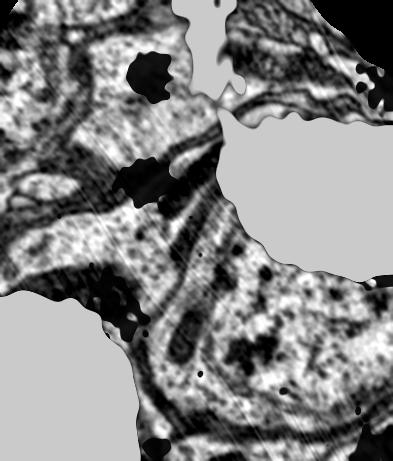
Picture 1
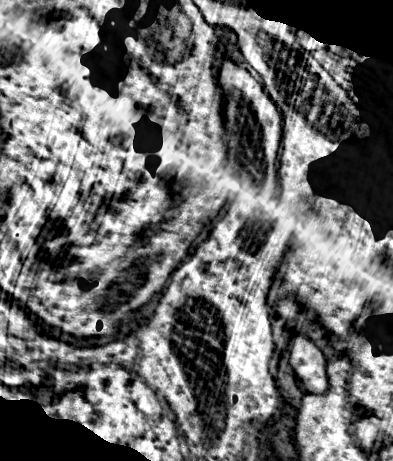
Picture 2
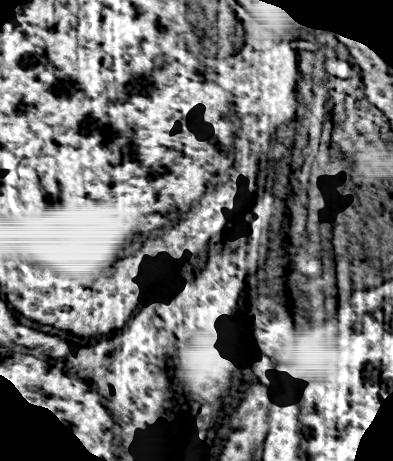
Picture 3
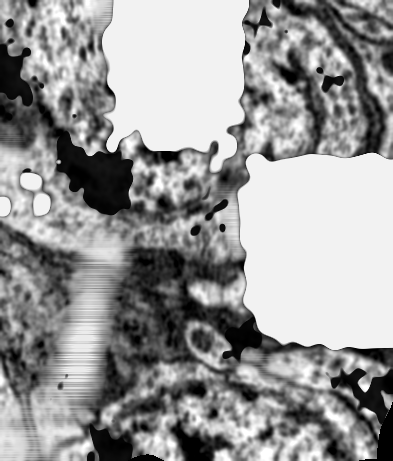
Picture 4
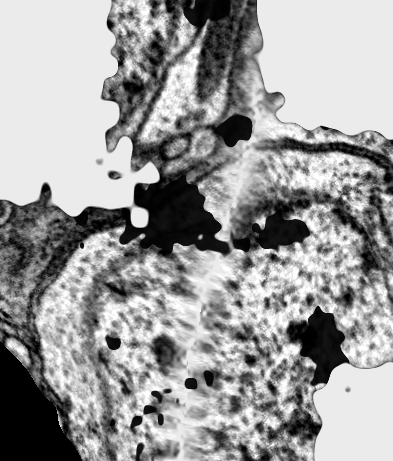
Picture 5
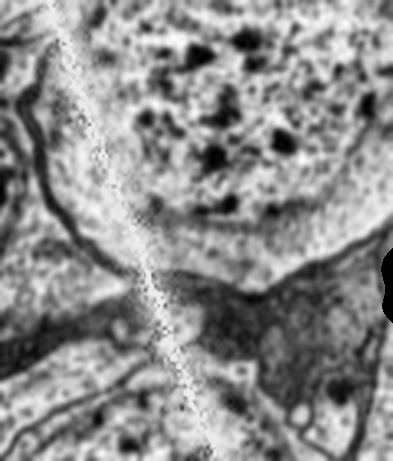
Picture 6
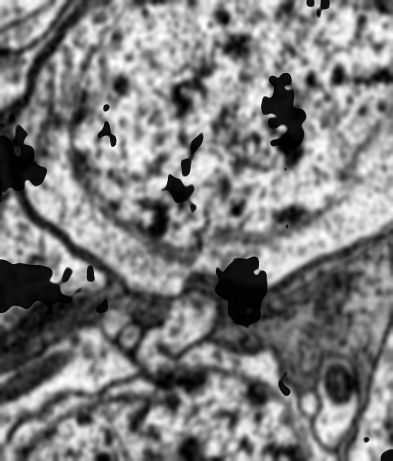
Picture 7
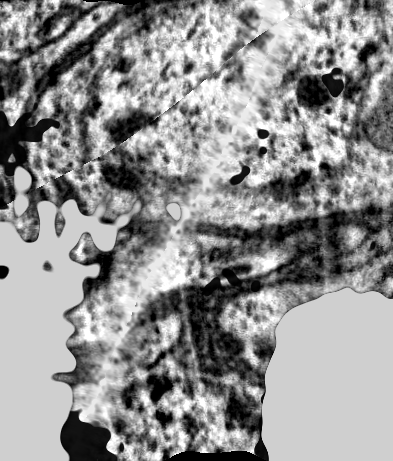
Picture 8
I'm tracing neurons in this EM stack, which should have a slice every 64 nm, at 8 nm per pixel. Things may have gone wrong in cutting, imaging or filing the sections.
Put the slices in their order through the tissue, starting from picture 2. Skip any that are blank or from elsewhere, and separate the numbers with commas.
2, 1, 8, 3, 4, 6, 7, 5

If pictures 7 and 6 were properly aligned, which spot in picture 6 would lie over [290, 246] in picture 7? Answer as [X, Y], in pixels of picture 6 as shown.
[287, 248]

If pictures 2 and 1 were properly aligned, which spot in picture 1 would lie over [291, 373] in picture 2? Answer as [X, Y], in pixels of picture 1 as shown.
[32, 206]

